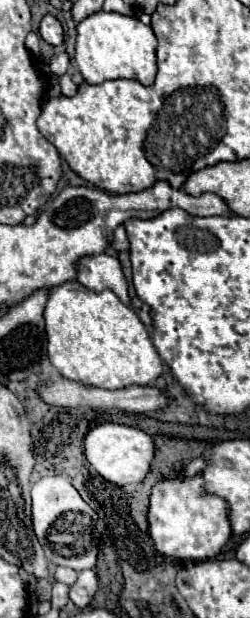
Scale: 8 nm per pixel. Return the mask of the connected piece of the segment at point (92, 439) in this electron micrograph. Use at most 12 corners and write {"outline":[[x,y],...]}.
{"outline":[[136,427],[86,433],[86,461],[118,487],[150,471],[154,441]]}

